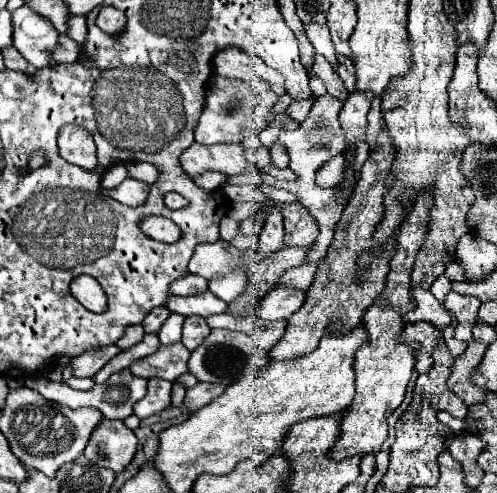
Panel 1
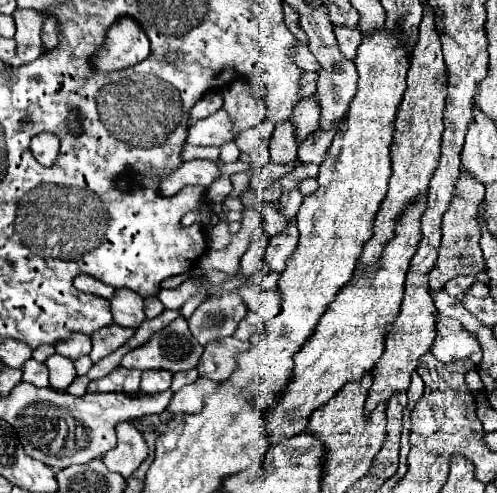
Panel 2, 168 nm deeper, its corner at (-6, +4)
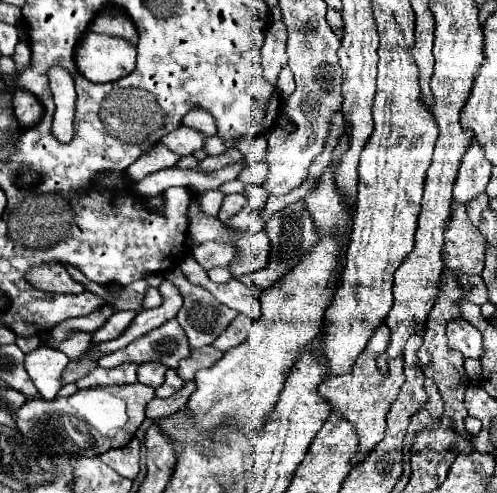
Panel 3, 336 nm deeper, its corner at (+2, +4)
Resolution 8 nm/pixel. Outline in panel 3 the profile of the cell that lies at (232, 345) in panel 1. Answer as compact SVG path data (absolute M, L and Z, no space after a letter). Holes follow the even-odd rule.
M204 346L204 348L194 348L188 358L184 358L178 366L178 374L182 380L194 380L194 372L202 368L210 368L214 362L222 358L222 352L214 346Z

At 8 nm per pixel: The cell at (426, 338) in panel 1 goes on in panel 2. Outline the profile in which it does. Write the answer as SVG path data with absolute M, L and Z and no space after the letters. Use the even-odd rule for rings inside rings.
M444 318L438 320L438 336L430 350L440 362L454 362L468 358L472 352L478 352L480 344L476 342L476 336L472 332L460 326L460 322Z

